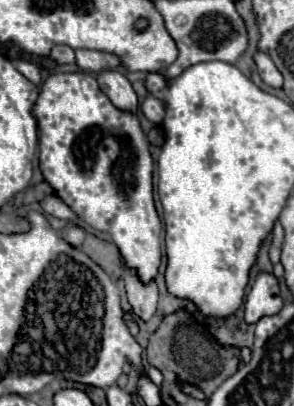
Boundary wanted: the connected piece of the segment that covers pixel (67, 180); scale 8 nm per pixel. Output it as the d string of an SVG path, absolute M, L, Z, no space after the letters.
M56 73L50 75L42 85L38 99L32 107L32 115L38 121L40 131L40 171L44 181L54 189L54 193L90 227L98 231L106 231L112 235L112 241L120 249L120 255L126 263L126 293L132 313L142 319L150 321L156 313L158 303L158 287L152 281L160 267L160 231L162 223L154 207L154 193L152 193L152 169L154 161L148 149L148 139L140 127L136 115L116 109L110 99L100 91L96 79L90 73Z

